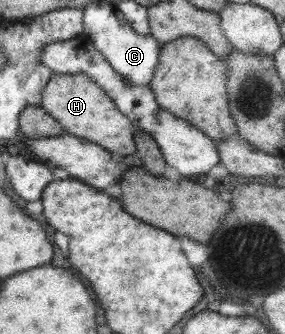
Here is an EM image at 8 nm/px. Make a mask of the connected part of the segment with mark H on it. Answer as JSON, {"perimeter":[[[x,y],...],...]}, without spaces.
{"perimeter":[[[53,73],[43,87],[38,105],[60,124],[65,133],[87,139],[109,153],[115,152],[122,157],[135,155],[132,136],[137,128],[117,110],[105,91],[86,75]]]}

